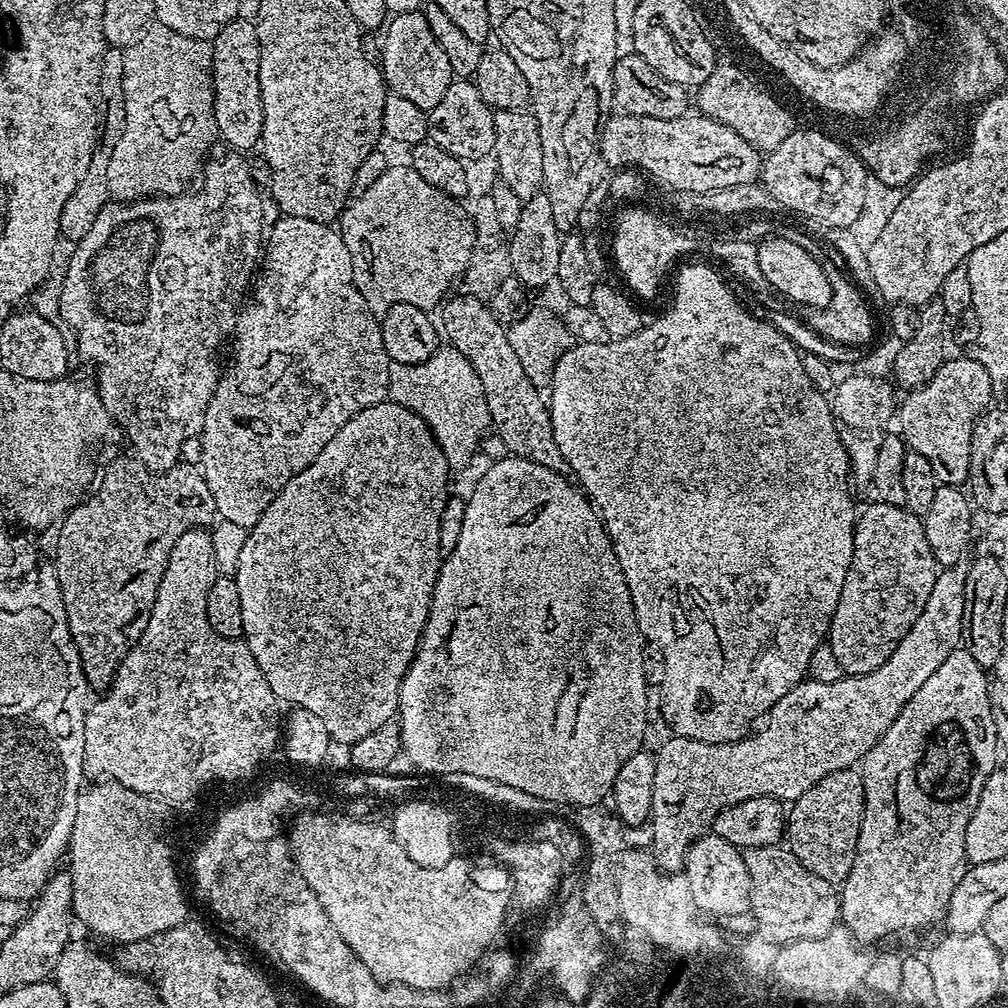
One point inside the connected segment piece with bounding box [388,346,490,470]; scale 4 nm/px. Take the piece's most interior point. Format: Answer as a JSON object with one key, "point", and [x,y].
{"point":[444,391]}

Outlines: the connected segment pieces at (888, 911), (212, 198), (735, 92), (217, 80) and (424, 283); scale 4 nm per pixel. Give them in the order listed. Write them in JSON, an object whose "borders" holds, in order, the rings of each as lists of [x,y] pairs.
{"borders":[[[[967,650],[954,651],[922,682],[914,698],[890,722],[890,730],[864,755],[864,817],[858,850],[854,866],[850,866],[850,874],[838,892],[843,927],[857,937],[880,940],[891,932],[924,928],[947,913],[954,886],[958,886],[970,867],[966,858],[966,826],[974,806],[978,806],[978,794],[982,794],[986,778],[998,767],[996,752],[989,673],[970,658]]],[[[228,154],[232,156],[216,156],[213,155],[211,159],[203,165],[202,175],[199,177],[198,185],[200,184],[200,189],[197,192],[189,191],[187,194],[181,194],[178,196],[161,196],[159,198],[145,198],[142,200],[133,200],[129,202],[109,202],[105,205],[102,210],[102,214],[98,214],[97,221],[94,222],[94,227],[86,234],[86,238],[75,241],[74,247],[76,248],[72,252],[72,257],[68,260],[68,269],[64,272],[64,281],[60,284],[60,316],[59,319],[63,321],[66,325],[68,323],[67,331],[74,332],[76,334],[76,340],[78,342],[78,348],[80,350],[81,356],[89,360],[90,363],[98,365],[96,368],[96,389],[100,395],[100,401],[102,406],[106,406],[106,410],[112,416],[115,427],[120,428],[124,431],[124,436],[126,439],[132,443],[132,448],[134,451],[135,459],[140,460],[144,465],[151,470],[151,472],[165,472],[167,468],[175,468],[178,461],[181,459],[180,451],[182,450],[182,444],[188,438],[194,438],[195,436],[200,436],[204,430],[204,415],[206,410],[210,406],[210,398],[214,398],[214,390],[216,389],[216,384],[220,380],[220,374],[222,371],[221,365],[216,365],[216,355],[220,352],[220,347],[224,344],[224,339],[231,337],[236,330],[236,318],[240,314],[242,305],[246,300],[246,293],[250,288],[250,281],[253,279],[254,273],[258,268],[258,261],[262,256],[262,241],[266,236],[266,223],[264,224],[264,200],[260,197],[260,192],[256,189],[256,184],[252,181],[252,172],[248,169],[248,164],[243,160],[243,155],[240,154]]],[[[717,63],[716,68],[706,78],[706,82],[699,85],[699,111],[712,120],[717,120],[722,126],[730,126],[736,134],[746,138],[761,153],[767,154],[782,146],[786,138],[794,131],[792,116],[767,92],[759,88],[742,69],[736,64]]],[[[237,18],[232,20],[216,35],[212,41],[212,93],[214,94],[214,118],[216,131],[221,141],[229,144],[229,149],[256,148],[262,134],[262,86],[258,78],[260,69],[260,43],[255,23],[251,19]]],[[[412,167],[388,168],[366,194],[353,199],[340,213],[338,231],[346,242],[346,250],[350,250],[354,286],[358,286],[358,294],[362,294],[366,306],[374,314],[383,314],[395,304],[435,309],[445,299],[452,282],[463,277],[476,247],[475,226],[463,203],[420,178]]]]}

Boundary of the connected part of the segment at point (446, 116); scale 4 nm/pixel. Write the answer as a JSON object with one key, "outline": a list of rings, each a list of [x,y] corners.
{"outline":[[[453,79],[446,94],[442,97],[442,102],[438,102],[438,106],[434,106],[427,115],[427,139],[440,146],[446,154],[467,162],[495,153],[494,110],[482,98],[482,94],[478,94],[475,83],[471,79]]]}

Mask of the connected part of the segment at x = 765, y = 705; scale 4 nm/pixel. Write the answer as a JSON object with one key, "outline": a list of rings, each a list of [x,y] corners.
{"outline":[[[688,264],[688,265],[686,265],[686,266],[685,266],[685,268],[684,268],[684,269],[682,269],[682,270],[681,270],[681,272],[680,272],[680,273],[678,273],[678,274],[677,274],[677,276],[676,276],[676,293],[674,293],[674,294],[673,294],[673,296],[672,296],[672,305],[670,305],[670,306],[669,306],[669,308],[668,308],[668,312],[664,312],[664,313],[662,313],[662,314],[661,314],[661,316],[660,316],[660,317],[658,317],[658,318],[657,318],[657,320],[656,320],[656,321],[654,321],[654,322],[653,322],[653,324],[652,324],[652,321],[651,321],[651,322],[648,322],[648,323],[645,323],[645,325],[644,325],[644,327],[643,327],[643,328],[641,328],[641,329],[640,329],[640,331],[639,331],[639,332],[636,332],[636,333],[635,333],[635,334],[633,334],[633,335],[632,335],[632,336],[627,336],[627,337],[626,337],[626,338],[622,338],[622,339],[621,339],[621,340],[618,340],[618,339],[615,339],[615,338],[612,338],[612,339],[611,339],[611,340],[610,340],[610,341],[609,341],[609,343],[608,343],[608,344],[606,344],[606,345],[590,345],[590,344],[582,344],[582,343],[577,343],[577,342],[576,342],[576,343],[574,343],[574,344],[573,344],[573,345],[572,345],[572,348],[570,348],[570,349],[568,349],[568,350],[566,350],[566,352],[565,352],[565,353],[564,353],[564,354],[562,354],[562,356],[561,356],[561,357],[560,357],[560,358],[558,358],[558,362],[557,362],[557,365],[556,365],[556,366],[554,366],[554,370],[553,370],[553,378],[552,378],[552,382],[551,382],[551,385],[550,385],[550,393],[551,393],[551,392],[552,392],[552,400],[551,400],[551,396],[550,396],[550,411],[551,411],[551,413],[552,413],[552,429],[553,429],[553,430],[554,430],[554,442],[558,442],[558,450],[562,450],[562,458],[566,458],[566,462],[567,462],[567,463],[568,463],[568,465],[569,465],[569,466],[570,466],[570,470],[571,470],[571,471],[572,471],[572,476],[573,476],[573,477],[574,477],[574,480],[575,480],[575,483],[576,483],[576,484],[577,484],[577,485],[579,485],[579,487],[580,487],[580,488],[581,488],[581,489],[582,489],[582,491],[583,491],[583,493],[584,493],[584,495],[585,495],[585,496],[587,496],[587,497],[588,497],[588,499],[589,499],[589,500],[591,500],[591,501],[592,501],[592,503],[593,503],[593,505],[594,505],[594,507],[595,507],[595,509],[596,509],[596,511],[597,511],[597,512],[599,512],[599,513],[600,513],[600,519],[601,519],[601,520],[603,520],[603,522],[604,522],[604,528],[605,528],[605,529],[606,529],[606,531],[607,531],[607,532],[608,532],[608,537],[609,537],[609,538],[610,538],[610,542],[611,542],[611,543],[612,543],[612,549],[613,549],[613,550],[614,550],[614,554],[615,554],[615,555],[616,555],[616,557],[617,557],[617,558],[618,558],[618,566],[619,566],[619,567],[620,567],[620,569],[621,569],[621,570],[622,570],[622,574],[623,574],[623,575],[624,575],[624,577],[625,577],[625,578],[626,578],[626,586],[627,586],[627,587],[628,587],[628,589],[629,589],[629,590],[630,590],[630,598],[631,598],[631,599],[632,599],[632,605],[633,605],[633,606],[634,606],[634,614],[635,614],[635,615],[636,615],[636,621],[637,621],[637,622],[638,622],[638,626],[639,626],[639,627],[640,627],[640,635],[641,635],[641,637],[643,637],[643,639],[644,639],[644,640],[645,640],[645,641],[647,641],[647,643],[648,643],[648,644],[649,644],[649,645],[651,645],[651,647],[652,647],[652,644],[653,644],[653,646],[654,646],[654,647],[656,647],[656,648],[657,648],[657,650],[658,650],[658,651],[660,651],[660,656],[661,656],[661,658],[662,658],[662,659],[664,659],[664,716],[665,716],[665,718],[666,718],[666,719],[668,719],[668,724],[669,724],[669,726],[670,726],[670,727],[672,727],[672,729],[671,729],[671,731],[672,731],[672,732],[673,732],[673,733],[675,733],[675,735],[677,735],[677,736],[685,736],[685,737],[686,737],[686,738],[694,738],[694,739],[695,739],[695,740],[697,740],[697,741],[698,741],[698,742],[714,742],[714,743],[715,743],[715,744],[729,744],[729,743],[730,743],[730,742],[734,742],[734,741],[735,741],[735,740],[743,740],[743,739],[745,739],[745,737],[747,737],[747,736],[748,736],[748,735],[749,735],[749,732],[750,732],[750,729],[751,729],[751,728],[752,728],[752,727],[753,727],[753,725],[752,725],[752,726],[751,726],[751,724],[752,724],[752,723],[754,723],[754,722],[755,722],[755,720],[756,720],[756,719],[758,719],[758,720],[757,720],[757,721],[759,721],[759,720],[760,720],[760,719],[761,719],[761,718],[764,718],[764,717],[767,717],[767,714],[768,714],[768,711],[770,711],[770,709],[771,709],[771,708],[772,708],[772,707],[774,707],[774,705],[775,705],[775,704],[776,704],[776,703],[777,703],[777,702],[778,702],[778,698],[782,698],[782,697],[783,697],[783,696],[784,696],[784,695],[785,695],[785,694],[786,694],[786,693],[788,693],[788,691],[789,691],[789,690],[791,690],[791,689],[792,689],[792,687],[794,687],[794,685],[795,685],[795,684],[798,684],[798,683],[800,683],[800,681],[801,681],[801,680],[803,680],[803,679],[805,679],[805,676],[806,676],[806,673],[807,673],[807,670],[808,670],[808,663],[809,663],[809,662],[810,662],[810,654],[814,654],[814,650],[815,650],[815,649],[816,649],[816,647],[817,647],[817,646],[819,646],[819,644],[822,644],[822,643],[825,643],[825,640],[826,640],[826,637],[827,637],[827,635],[828,635],[828,627],[829,627],[829,626],[830,626],[830,625],[831,625],[831,624],[832,624],[832,615],[833,615],[833,614],[834,614],[834,610],[835,610],[835,609],[836,609],[836,607],[837,607],[837,606],[838,606],[838,594],[842,594],[842,582],[846,582],[846,570],[847,570],[847,569],[848,569],[848,567],[849,567],[849,566],[850,566],[850,558],[851,558],[851,557],[852,557],[852,543],[853,543],[853,542],[854,542],[854,534],[853,534],[853,533],[852,533],[852,530],[853,530],[853,528],[855,528],[855,526],[856,526],[856,518],[857,518],[857,515],[858,515],[858,512],[857,512],[857,509],[855,509],[855,510],[854,510],[854,509],[852,509],[852,496],[851,496],[851,494],[850,494],[850,493],[848,493],[848,488],[849,488],[849,489],[850,489],[850,473],[849,473],[849,471],[848,471],[848,455],[847,455],[847,454],[846,454],[846,450],[845,450],[845,449],[844,449],[844,447],[843,447],[843,446],[842,446],[842,442],[841,442],[841,441],[840,441],[840,439],[839,439],[839,438],[838,438],[838,430],[837,430],[837,429],[836,429],[836,419],[834,419],[834,418],[833,418],[833,417],[832,417],[832,406],[831,406],[831,403],[830,403],[830,400],[829,400],[829,397],[828,397],[828,396],[827,396],[827,395],[825,395],[825,393],[822,393],[822,392],[819,392],[819,390],[817,390],[817,388],[816,388],[816,387],[815,387],[815,386],[814,386],[814,385],[812,385],[812,384],[811,384],[811,380],[810,380],[810,378],[808,378],[808,377],[807,377],[807,374],[806,374],[806,370],[804,370],[804,369],[803,369],[803,366],[802,366],[802,362],[801,362],[801,355],[802,355],[802,353],[801,353],[801,351],[800,351],[800,349],[799,349],[799,348],[797,348],[797,347],[796,347],[796,345],[794,345],[794,344],[792,344],[792,343],[791,343],[791,342],[789,342],[789,341],[788,341],[788,339],[786,339],[786,338],[785,338],[785,336],[783,336],[783,334],[781,334],[781,332],[779,332],[779,330],[777,330],[777,329],[776,329],[776,328],[775,328],[775,327],[774,327],[774,325],[773,325],[773,324],[768,324],[768,323],[766,323],[766,322],[765,322],[765,321],[764,321],[764,320],[760,320],[760,319],[758,319],[758,317],[757,317],[757,316],[755,316],[755,314],[753,314],[753,313],[752,313],[752,312],[751,312],[751,311],[749,311],[749,312],[744,312],[744,308],[743,308],[743,306],[742,306],[742,305],[740,305],[740,304],[739,304],[739,302],[738,302],[738,301],[736,301],[736,296],[735,296],[735,294],[734,294],[734,293],[732,293],[732,292],[731,292],[731,290],[730,290],[730,289],[728,289],[728,288],[727,288],[727,286],[726,286],[726,285],[724,285],[724,280],[723,280],[723,278],[722,278],[722,277],[720,277],[720,276],[719,276],[719,274],[718,274],[718,273],[716,273],[716,272],[715,272],[715,270],[714,270],[714,269],[712,269],[712,268],[707,268],[707,266],[706,266],[706,265],[704,265],[704,264]]]}

